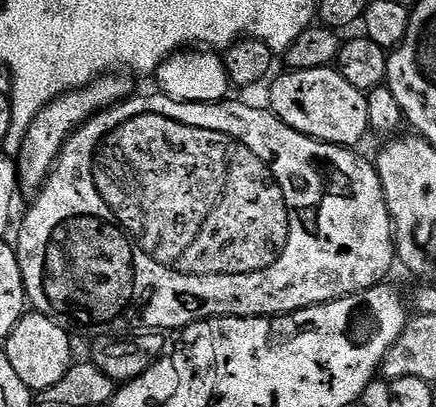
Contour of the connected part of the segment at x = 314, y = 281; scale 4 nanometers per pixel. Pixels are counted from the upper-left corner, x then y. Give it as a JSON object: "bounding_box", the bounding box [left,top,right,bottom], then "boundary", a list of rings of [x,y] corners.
{"bounding_box":[166,96,396,317],"boundary":[[[166,96],[166,113],[180,117],[194,125],[212,127],[214,131],[230,133],[250,143],[250,147],[272,163],[278,177],[278,187],[282,189],[286,203],[292,209],[292,235],[288,255],[296,259],[296,281],[276,281],[266,283],[264,303],[260,303],[262,317],[276,317],[294,313],[298,309],[307,309],[309,305],[322,305],[326,301],[336,301],[339,297],[361,295],[367,289],[385,282],[390,264],[396,261],[396,246],[392,236],[390,212],[384,199],[382,184],[378,178],[377,168],[370,165],[354,153],[353,148],[330,145],[327,141],[317,141],[314,137],[305,137],[300,131],[288,127],[269,108],[257,109],[254,105],[237,105],[233,99],[208,105],[185,105],[182,101],[173,101]]]}

